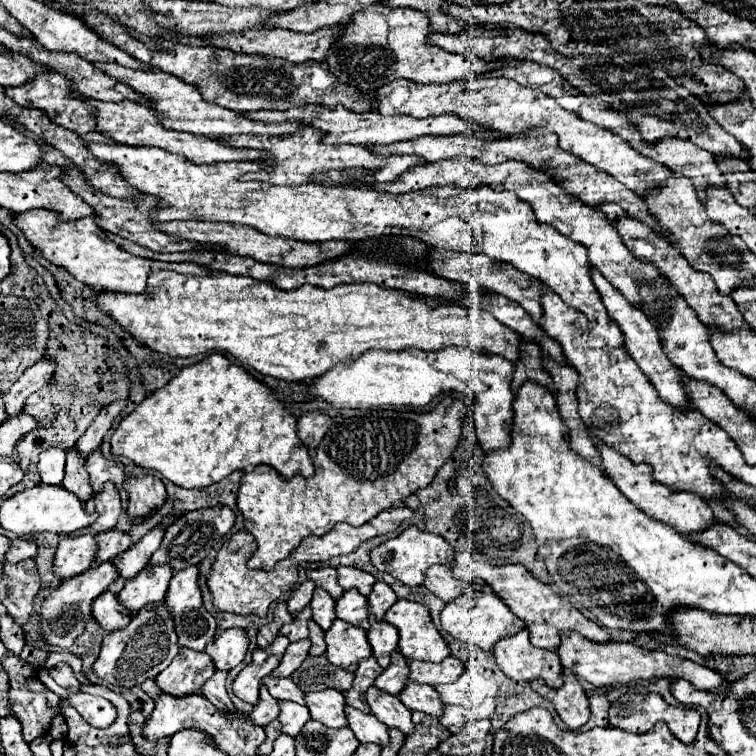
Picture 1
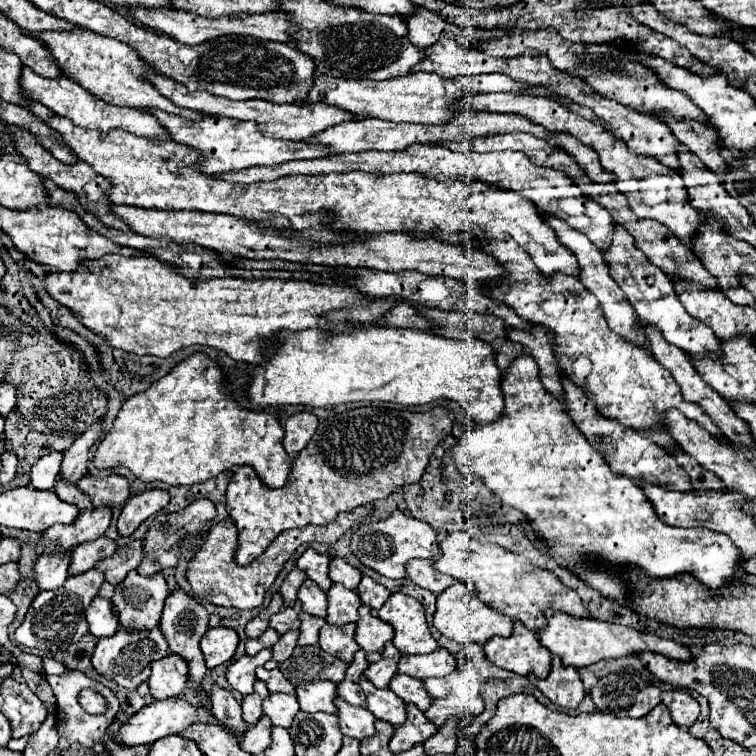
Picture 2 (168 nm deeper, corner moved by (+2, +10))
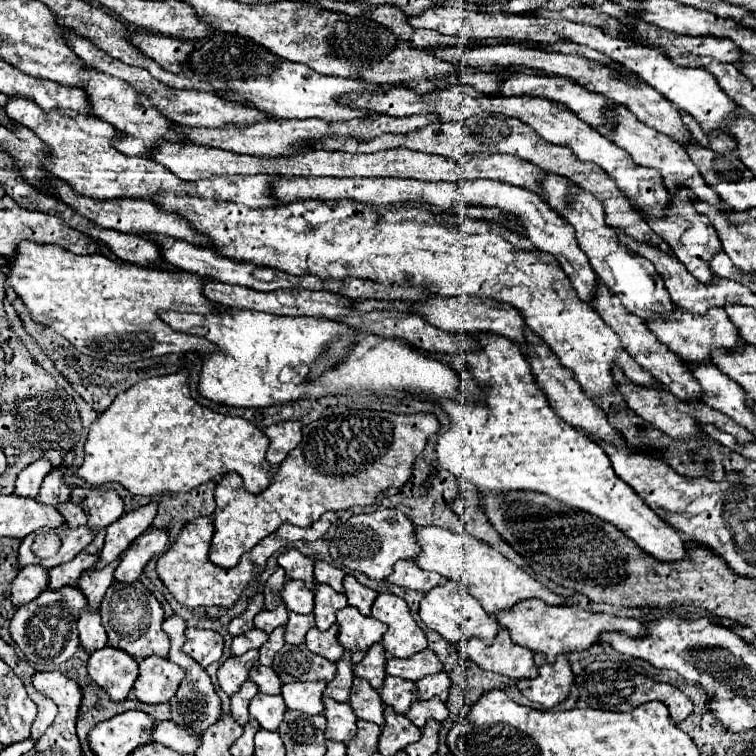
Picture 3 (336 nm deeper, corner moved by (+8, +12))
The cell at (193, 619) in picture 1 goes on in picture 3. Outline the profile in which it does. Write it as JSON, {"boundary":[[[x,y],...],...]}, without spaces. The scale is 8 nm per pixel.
{"boundary":[[[171,616],[163,622],[163,630],[169,634],[169,640],[171,640],[171,648],[169,648],[169,654],[167,654],[167,660],[171,660],[173,664],[181,666],[185,670],[185,678],[181,680],[181,686],[175,694],[175,700],[171,700],[171,720],[179,726],[187,726],[189,730],[193,730],[197,736],[203,736],[203,732],[219,722],[221,718],[221,700],[219,696],[215,694],[215,688],[209,680],[209,674],[199,666],[195,664],[195,660],[191,660],[191,656],[187,656],[185,652],[181,652],[181,646],[183,646],[183,640],[185,640],[185,620],[179,618],[179,616]]]}

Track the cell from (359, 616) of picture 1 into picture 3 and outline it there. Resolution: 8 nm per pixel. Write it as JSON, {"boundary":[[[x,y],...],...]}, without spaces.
{"boundary":[[[319,584],[315,588],[315,622],[319,630],[327,630],[335,624],[335,612],[347,606],[347,596],[335,592],[333,588],[327,588],[325,584]]]}

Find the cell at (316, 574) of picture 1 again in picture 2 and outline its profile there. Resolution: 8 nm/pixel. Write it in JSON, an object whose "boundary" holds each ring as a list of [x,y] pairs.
{"boundary":[[[307,548],[303,552],[303,556],[297,560],[297,566],[301,570],[307,572],[307,576],[317,582],[321,586],[321,590],[329,590],[331,588],[331,580],[329,580],[329,556],[327,554],[319,554],[313,548]]]}

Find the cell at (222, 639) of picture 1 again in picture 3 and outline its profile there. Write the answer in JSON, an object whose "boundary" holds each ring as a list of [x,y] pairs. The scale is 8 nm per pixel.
{"boundary":[[[187,628],[185,630],[185,644],[183,652],[189,654],[195,662],[203,668],[217,662],[223,654],[223,636],[215,630],[201,630],[201,628]]]}

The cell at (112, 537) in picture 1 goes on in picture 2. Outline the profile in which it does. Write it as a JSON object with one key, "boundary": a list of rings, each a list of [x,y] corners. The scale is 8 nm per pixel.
{"boundary":[[[99,536],[97,540],[91,542],[83,542],[81,546],[75,546],[73,550],[73,560],[71,560],[71,576],[75,574],[83,574],[89,568],[93,568],[101,558],[111,556],[117,550],[117,542],[107,538],[107,536]]]}

